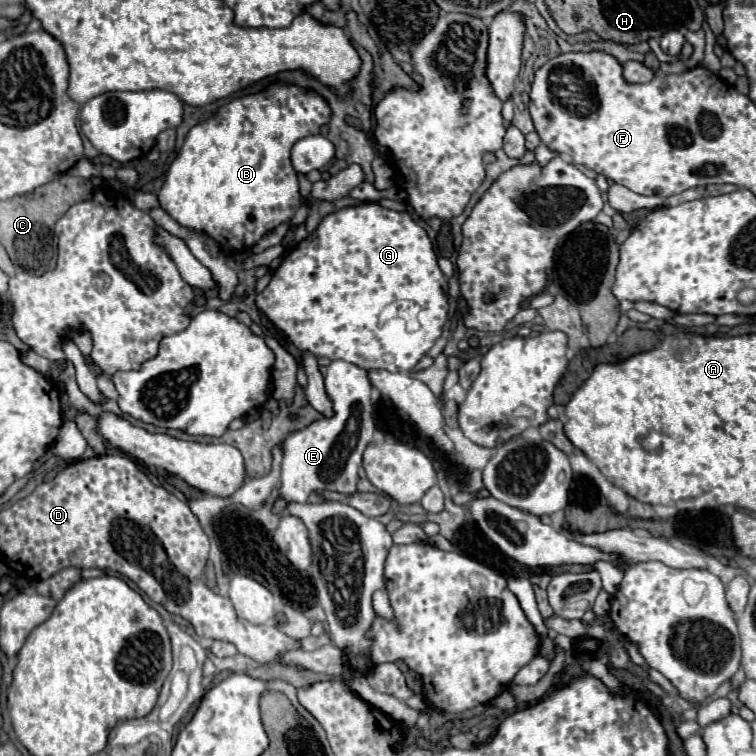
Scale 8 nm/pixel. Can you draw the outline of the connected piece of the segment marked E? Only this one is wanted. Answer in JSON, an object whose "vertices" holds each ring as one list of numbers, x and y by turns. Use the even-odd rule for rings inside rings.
{"vertices":[[334,360,328,366,324,384,334,414,330,418,314,420,310,426,290,434,288,440,284,440,284,460,280,476,282,486,280,500,274,504,274,512,282,512,288,502,306,502,310,492,316,490,356,494,362,454,376,434,374,406,370,402,372,386,368,382,366,370,344,360]]}

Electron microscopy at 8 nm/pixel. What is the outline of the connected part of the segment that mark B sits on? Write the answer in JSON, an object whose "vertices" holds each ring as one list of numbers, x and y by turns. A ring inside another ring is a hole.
{"vertices":[[270,84,262,94,250,94,224,104,212,120,206,120,188,132,186,142,170,164,166,182,158,192,160,208,180,226,194,232,206,232,224,252,252,248,262,236,290,220,298,210,302,196,290,162,290,148,296,140,318,134,328,118,330,108,320,96,286,84]]}

